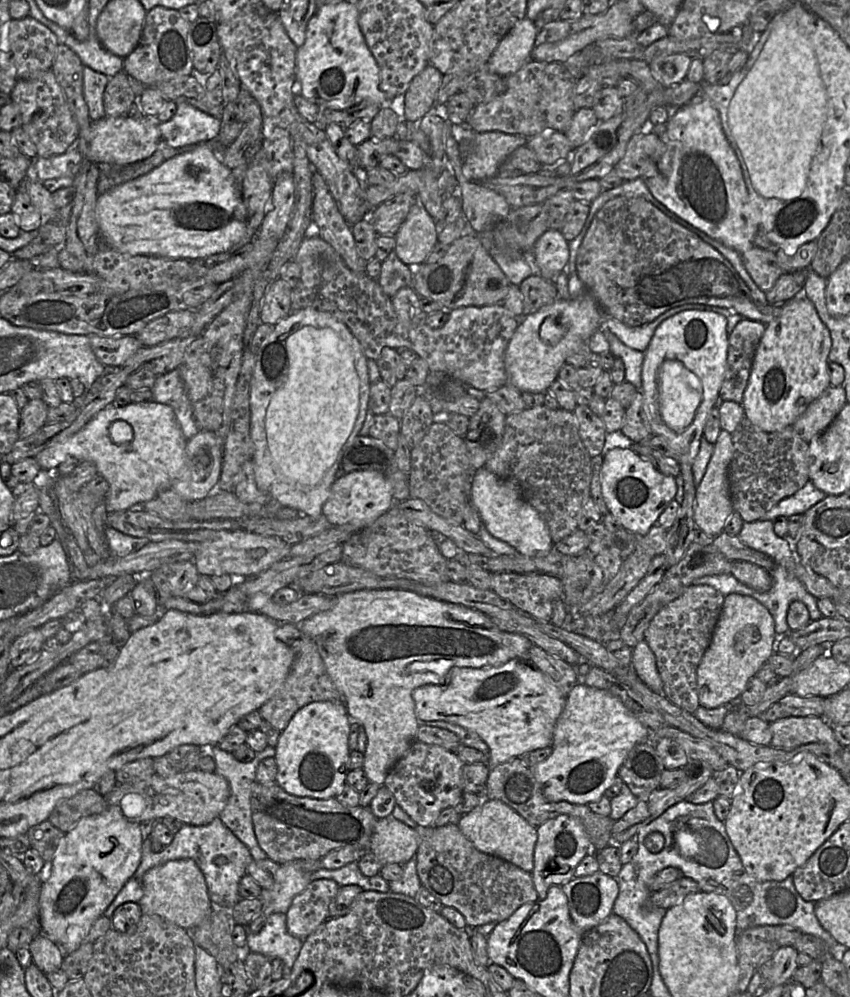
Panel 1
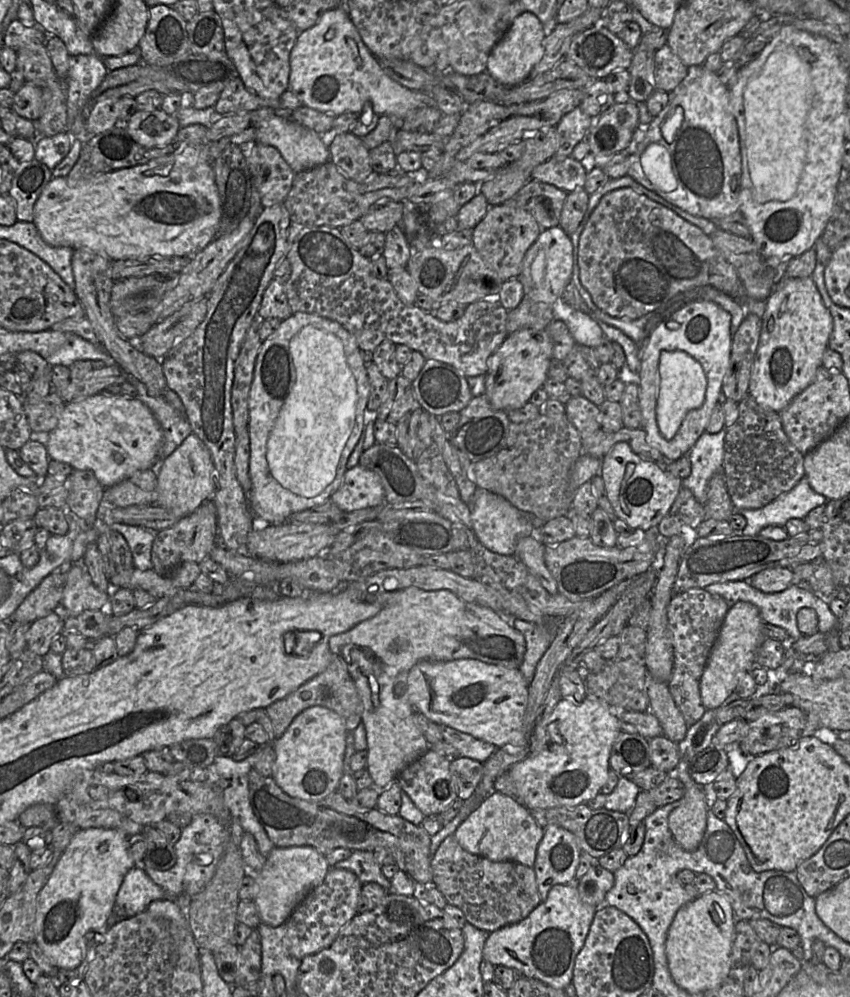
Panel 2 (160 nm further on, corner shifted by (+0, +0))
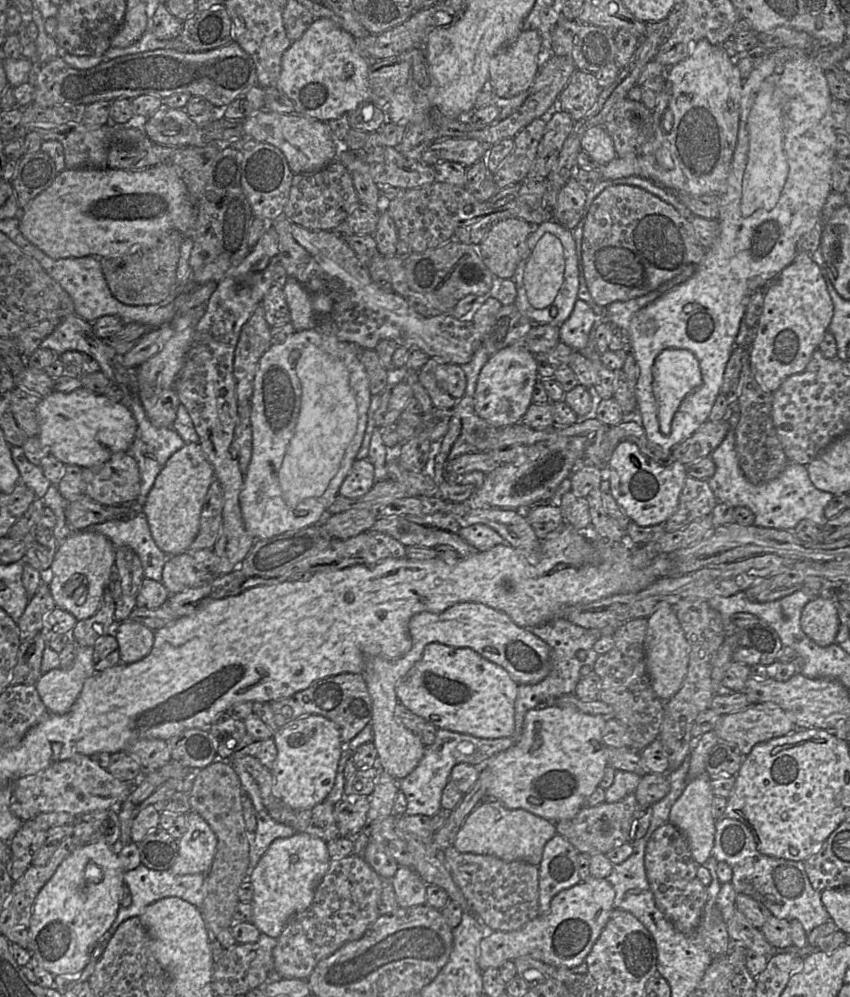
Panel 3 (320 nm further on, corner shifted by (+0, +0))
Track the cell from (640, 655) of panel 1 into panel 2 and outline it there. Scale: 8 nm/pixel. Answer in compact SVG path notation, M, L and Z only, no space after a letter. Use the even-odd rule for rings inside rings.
M649 679L650 712L659 720L663 735L671 741L682 741L687 733L685 720L669 691L668 683Z

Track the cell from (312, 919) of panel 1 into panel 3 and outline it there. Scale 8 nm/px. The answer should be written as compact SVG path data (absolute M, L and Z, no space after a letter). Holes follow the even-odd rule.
M351 854L330 860L330 866L318 885L312 904L290 918L273 949L273 970L268 981L307 980L315 966L345 943L362 937L380 916L378 905L383 879L363 857Z

